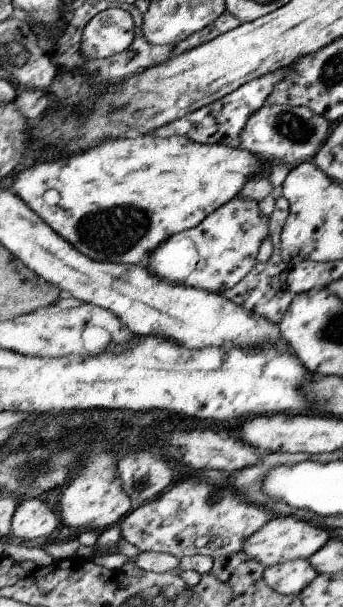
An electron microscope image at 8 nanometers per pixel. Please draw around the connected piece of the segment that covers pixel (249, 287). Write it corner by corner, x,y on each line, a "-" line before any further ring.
280,196
278,200
274,200
274,212
268,216
268,236
270,236
270,242
274,246
272,250
272,256
268,258
268,262
264,264
256,264
248,276
244,276
236,286
232,286
230,290
224,290
222,296
238,306
242,306
246,312
254,312
258,316
264,316
264,320
270,320
274,324
280,324
280,320
284,318
284,312
288,310
292,298
296,298
296,294
292,294
288,290
288,268
284,266
284,260
280,256
280,234
282,234
282,228
286,224
286,218
290,214
290,204
284,196

